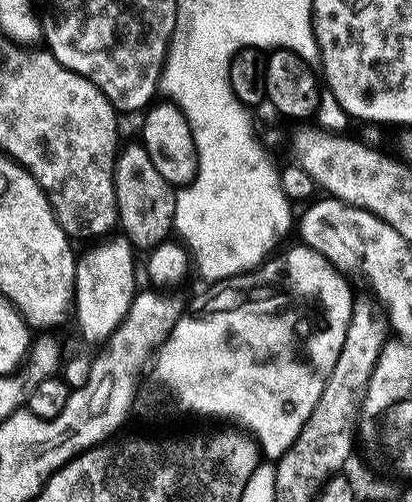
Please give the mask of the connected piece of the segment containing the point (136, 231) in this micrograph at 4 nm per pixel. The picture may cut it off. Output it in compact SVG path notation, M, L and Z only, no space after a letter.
M134 141L119 150L114 161L114 192L118 202L120 231L134 249L149 253L167 242L174 231L176 213L175 184L164 181L164 176L152 165L141 142Z

